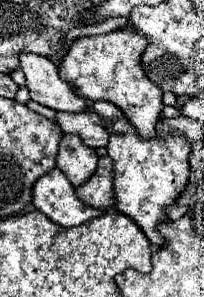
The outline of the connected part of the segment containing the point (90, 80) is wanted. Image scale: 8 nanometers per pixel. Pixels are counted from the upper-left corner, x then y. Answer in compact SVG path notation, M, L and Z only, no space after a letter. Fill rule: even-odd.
M121 28L101 36L77 38L63 56L59 74L67 84L71 84L71 88L75 88L81 98L107 100L115 104L133 124L137 136L149 140L157 134L155 124L161 118L163 92L159 92L159 88L147 80L143 68L139 68L139 56L143 54L145 46L147 40L143 40L143 36L137 32L131 32L131 28Z

